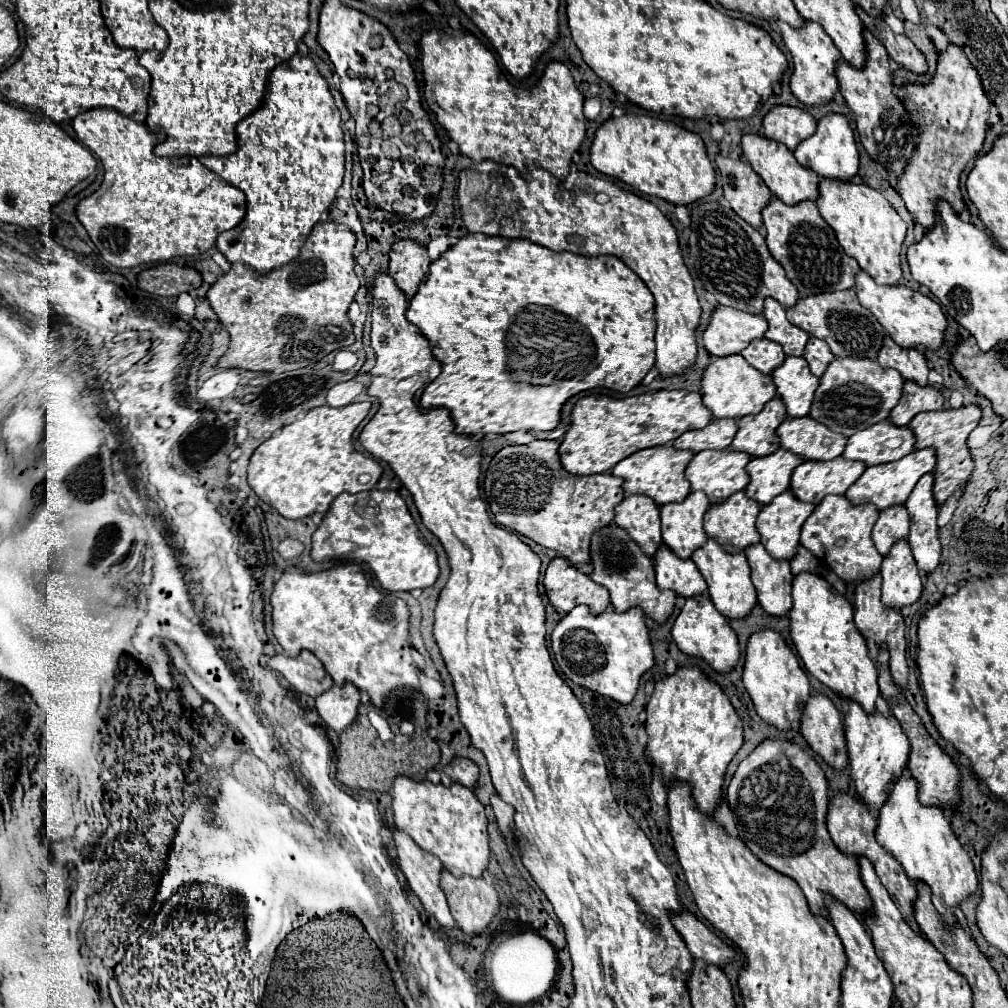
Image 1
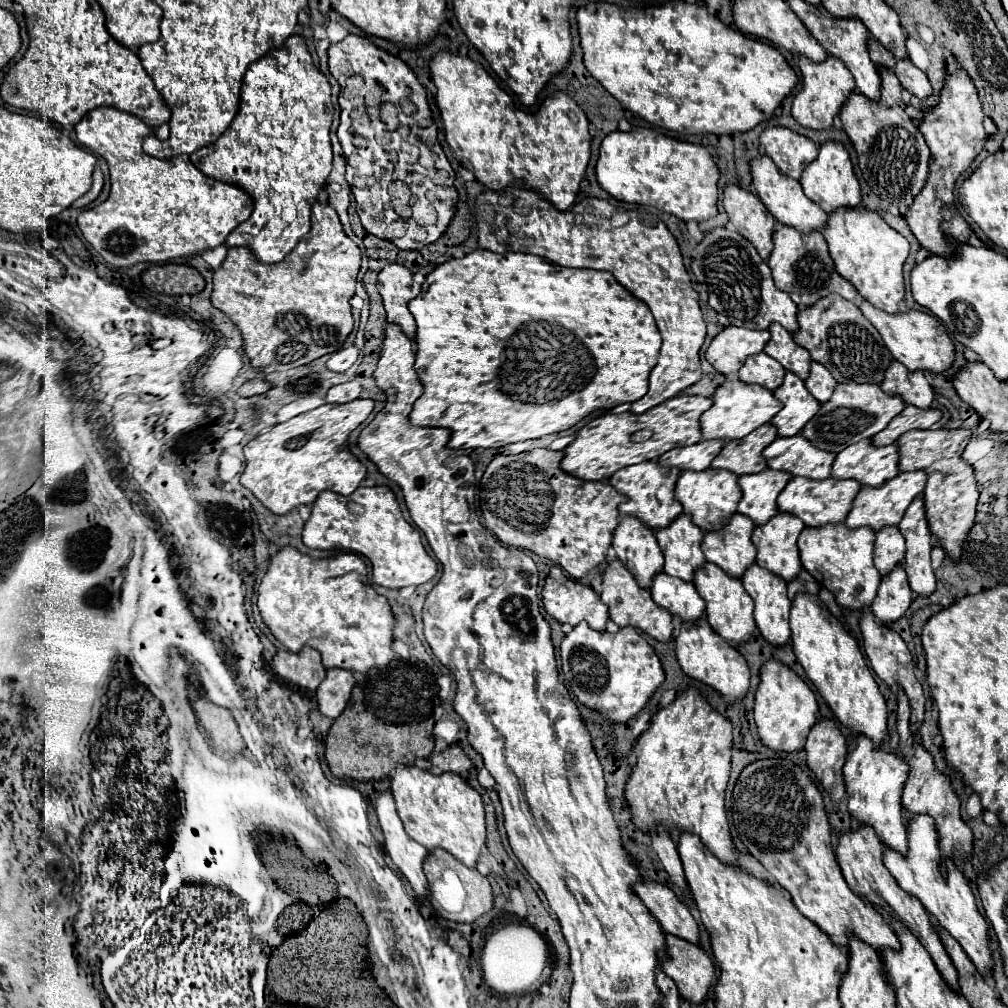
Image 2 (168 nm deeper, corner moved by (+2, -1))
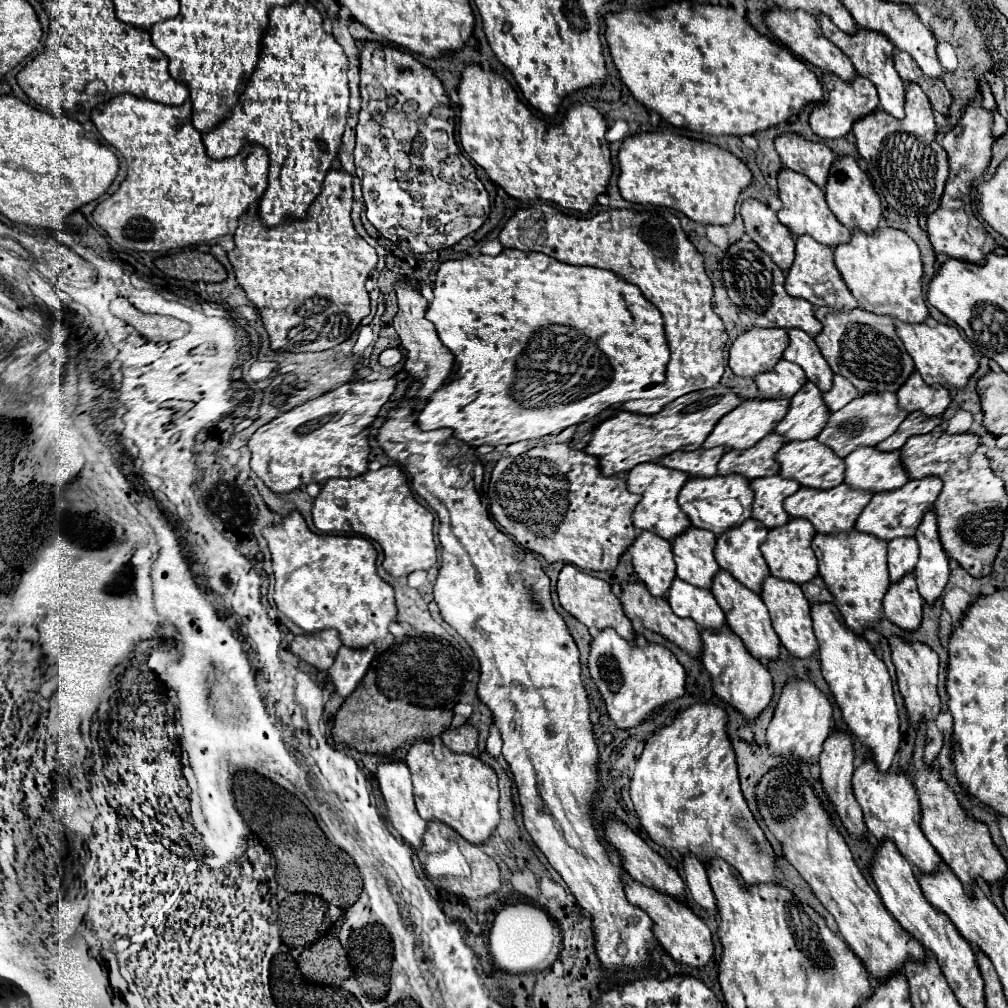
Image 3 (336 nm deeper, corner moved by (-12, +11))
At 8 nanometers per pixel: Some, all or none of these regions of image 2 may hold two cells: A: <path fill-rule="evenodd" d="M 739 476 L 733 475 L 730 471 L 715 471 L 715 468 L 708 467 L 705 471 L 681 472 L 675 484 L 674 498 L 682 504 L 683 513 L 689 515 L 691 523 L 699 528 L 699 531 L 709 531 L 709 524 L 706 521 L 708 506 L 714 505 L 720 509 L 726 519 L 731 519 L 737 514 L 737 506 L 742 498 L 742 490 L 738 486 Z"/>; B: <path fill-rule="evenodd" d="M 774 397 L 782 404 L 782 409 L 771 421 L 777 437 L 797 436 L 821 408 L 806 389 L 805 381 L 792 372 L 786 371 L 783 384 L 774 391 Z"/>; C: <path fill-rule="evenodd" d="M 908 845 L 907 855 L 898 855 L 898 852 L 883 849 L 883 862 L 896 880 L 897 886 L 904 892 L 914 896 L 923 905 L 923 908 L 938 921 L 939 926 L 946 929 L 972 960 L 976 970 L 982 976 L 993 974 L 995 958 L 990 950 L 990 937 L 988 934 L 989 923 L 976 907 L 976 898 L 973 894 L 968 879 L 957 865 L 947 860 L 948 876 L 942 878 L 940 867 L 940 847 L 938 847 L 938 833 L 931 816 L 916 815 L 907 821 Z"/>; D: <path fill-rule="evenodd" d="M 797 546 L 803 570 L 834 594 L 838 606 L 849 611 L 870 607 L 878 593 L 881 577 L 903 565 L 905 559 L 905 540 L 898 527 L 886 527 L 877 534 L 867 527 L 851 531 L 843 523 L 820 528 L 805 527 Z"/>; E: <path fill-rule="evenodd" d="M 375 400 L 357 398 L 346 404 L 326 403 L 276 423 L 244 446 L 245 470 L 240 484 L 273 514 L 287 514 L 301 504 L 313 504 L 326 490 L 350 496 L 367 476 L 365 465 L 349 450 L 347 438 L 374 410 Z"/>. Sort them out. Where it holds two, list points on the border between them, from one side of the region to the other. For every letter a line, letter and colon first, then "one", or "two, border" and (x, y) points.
A: one
B: one
C: one
D: two, border (876, 534), (873, 543), (872, 561), (881, 576)
E: one

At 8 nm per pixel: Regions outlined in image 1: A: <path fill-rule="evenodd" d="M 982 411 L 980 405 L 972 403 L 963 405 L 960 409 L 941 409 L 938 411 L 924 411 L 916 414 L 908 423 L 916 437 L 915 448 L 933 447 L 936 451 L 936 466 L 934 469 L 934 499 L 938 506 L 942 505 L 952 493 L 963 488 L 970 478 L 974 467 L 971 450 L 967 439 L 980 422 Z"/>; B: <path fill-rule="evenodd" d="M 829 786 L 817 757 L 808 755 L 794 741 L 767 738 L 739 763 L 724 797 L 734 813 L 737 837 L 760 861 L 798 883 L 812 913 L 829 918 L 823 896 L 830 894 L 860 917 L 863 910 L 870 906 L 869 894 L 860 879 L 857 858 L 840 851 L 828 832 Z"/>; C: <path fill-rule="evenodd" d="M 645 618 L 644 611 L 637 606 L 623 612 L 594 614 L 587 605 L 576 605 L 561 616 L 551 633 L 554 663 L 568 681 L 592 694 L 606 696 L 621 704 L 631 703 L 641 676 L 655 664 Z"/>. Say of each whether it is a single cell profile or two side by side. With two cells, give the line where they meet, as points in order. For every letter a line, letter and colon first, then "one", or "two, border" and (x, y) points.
A: one
B: one
C: one

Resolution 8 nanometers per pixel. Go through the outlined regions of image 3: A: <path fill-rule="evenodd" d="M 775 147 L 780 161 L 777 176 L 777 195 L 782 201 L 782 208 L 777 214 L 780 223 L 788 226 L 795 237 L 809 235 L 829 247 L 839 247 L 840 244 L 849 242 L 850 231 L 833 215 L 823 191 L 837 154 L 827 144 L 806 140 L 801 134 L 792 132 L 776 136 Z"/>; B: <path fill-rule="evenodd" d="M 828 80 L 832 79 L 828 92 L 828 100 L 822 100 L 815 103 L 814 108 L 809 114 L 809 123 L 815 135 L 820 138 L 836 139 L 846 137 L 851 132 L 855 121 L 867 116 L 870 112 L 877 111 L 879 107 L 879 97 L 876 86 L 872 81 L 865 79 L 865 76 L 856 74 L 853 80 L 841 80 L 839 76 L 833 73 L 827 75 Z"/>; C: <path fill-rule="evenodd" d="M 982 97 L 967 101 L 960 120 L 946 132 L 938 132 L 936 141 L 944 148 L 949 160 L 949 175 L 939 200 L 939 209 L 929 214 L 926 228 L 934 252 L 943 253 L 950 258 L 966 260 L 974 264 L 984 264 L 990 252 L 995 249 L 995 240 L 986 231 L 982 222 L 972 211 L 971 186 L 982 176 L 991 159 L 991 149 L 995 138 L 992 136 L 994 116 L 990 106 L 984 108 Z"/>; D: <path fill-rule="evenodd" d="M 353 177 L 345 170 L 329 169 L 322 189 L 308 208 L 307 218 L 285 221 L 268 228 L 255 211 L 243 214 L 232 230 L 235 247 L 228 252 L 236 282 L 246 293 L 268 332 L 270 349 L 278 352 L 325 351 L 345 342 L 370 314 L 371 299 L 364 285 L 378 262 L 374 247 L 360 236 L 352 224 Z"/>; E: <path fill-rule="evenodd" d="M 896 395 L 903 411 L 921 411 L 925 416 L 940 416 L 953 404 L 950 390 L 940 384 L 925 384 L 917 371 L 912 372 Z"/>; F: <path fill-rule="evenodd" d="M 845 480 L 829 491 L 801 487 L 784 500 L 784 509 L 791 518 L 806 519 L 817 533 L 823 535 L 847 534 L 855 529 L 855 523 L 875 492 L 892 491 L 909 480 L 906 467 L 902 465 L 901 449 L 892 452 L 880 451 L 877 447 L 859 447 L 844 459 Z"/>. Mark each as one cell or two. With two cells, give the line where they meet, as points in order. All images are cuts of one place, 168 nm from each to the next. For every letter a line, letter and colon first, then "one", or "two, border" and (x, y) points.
A: two, border (780, 166), (782, 165), (804, 174), (813, 183), (822, 188)
B: one
C: one
D: one
E: one
F: two, border (843, 482), (851, 487), (868, 489), (872, 493)

